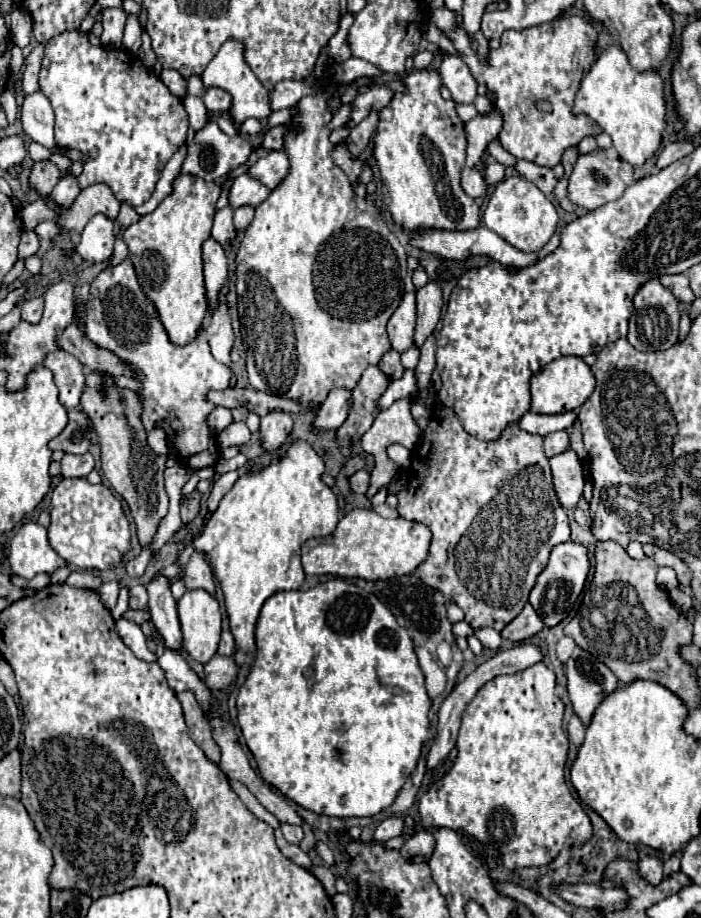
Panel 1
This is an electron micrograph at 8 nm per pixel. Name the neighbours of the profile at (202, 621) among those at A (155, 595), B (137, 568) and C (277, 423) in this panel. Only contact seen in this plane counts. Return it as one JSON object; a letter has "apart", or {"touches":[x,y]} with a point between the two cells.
{"A":{"touches":[179,625]},"B":"apart","C":"apart"}

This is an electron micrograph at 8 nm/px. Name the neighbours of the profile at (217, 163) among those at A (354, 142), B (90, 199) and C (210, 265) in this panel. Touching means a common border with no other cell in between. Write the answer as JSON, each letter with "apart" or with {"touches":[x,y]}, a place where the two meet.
{"A":"apart","B":"apart","C":"apart"}

